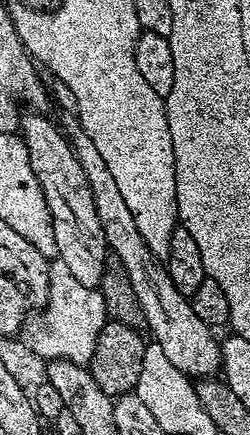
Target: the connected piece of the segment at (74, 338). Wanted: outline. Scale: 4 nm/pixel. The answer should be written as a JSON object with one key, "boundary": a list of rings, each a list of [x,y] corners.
{"boundary":[[[52,260],[50,266],[47,303],[38,315],[32,316],[24,324],[21,338],[42,359],[87,365],[101,335],[101,327],[105,327],[109,320],[105,299],[98,288],[90,289],[85,287],[85,283],[79,282],[63,261]]]}

